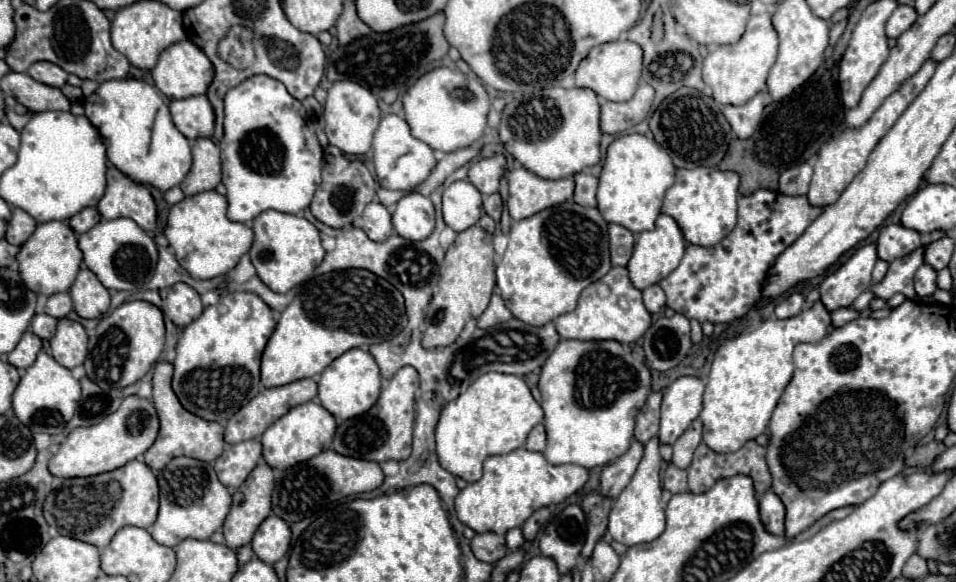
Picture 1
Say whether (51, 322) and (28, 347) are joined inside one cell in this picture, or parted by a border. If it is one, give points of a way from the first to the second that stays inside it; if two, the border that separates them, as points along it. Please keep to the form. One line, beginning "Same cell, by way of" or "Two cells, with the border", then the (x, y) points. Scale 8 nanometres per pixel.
Two cells, with the border (29, 329), (33, 333), (35, 333), (35, 335), (37, 335), (39, 339), (42, 339), (46, 344)

